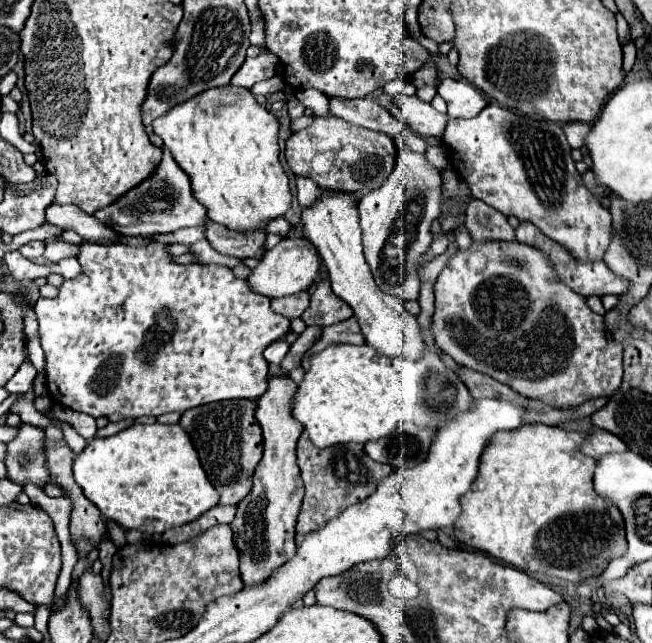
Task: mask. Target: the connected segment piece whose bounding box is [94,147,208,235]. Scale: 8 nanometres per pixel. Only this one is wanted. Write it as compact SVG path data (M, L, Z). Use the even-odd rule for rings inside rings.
M162 147L162 159L156 165L154 173L146 177L140 185L136 185L132 191L116 199L112 205L96 211L94 217L110 225L120 235L152 235L170 233L192 225L204 225L208 221L208 209L204 209L200 201L196 201L190 187L190 177L176 165L168 149Z

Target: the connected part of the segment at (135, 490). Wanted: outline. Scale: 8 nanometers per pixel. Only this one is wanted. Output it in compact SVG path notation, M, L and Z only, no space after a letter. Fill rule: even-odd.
M136 423L112 437L88 441L84 451L74 459L74 481L104 517L114 519L124 529L138 529L142 533L164 533L170 527L190 523L218 503L218 493L200 465L192 439L184 433L184 429L180 429L178 423Z

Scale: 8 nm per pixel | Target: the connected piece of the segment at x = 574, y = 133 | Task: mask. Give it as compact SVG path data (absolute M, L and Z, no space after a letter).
M566 123L564 125L564 133L568 137L568 143L572 149L580 149L590 133L592 125L590 123Z

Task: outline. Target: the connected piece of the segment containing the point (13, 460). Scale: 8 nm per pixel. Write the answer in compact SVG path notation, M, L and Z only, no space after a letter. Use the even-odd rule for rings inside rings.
M22 423L18 437L8 443L8 479L18 485L26 481L42 487L50 481L48 471L44 469L44 431L30 423Z

